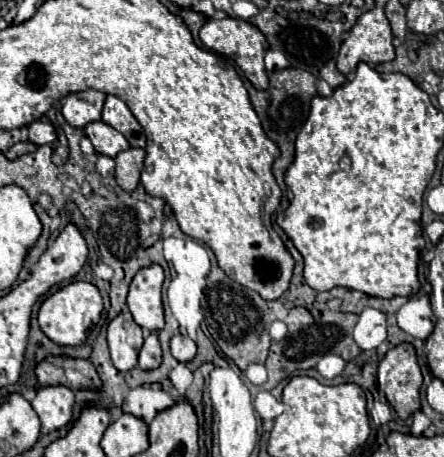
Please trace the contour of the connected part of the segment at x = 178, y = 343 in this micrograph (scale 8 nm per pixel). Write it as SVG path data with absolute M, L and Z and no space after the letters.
M175 334L171 338L171 354L175 360L179 362L191 362L195 358L195 352L197 352L197 346L191 338L183 336L183 334Z

